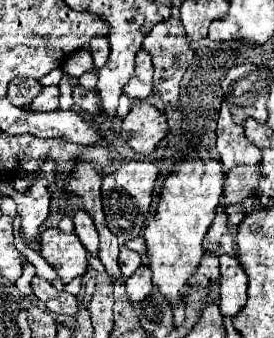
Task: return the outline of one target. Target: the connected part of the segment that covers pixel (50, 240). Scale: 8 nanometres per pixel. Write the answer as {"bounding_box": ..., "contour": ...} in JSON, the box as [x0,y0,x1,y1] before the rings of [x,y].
{"bounding_box":[39,228,87,284],"contour":[[[47,228],[41,234],[39,254],[55,268],[59,280],[69,284],[73,278],[87,272],[87,250],[75,234],[65,234],[57,228]]]}

